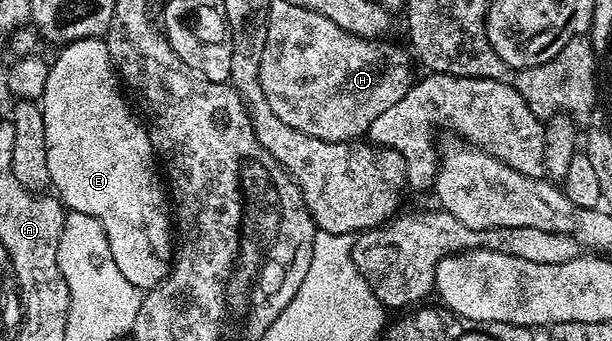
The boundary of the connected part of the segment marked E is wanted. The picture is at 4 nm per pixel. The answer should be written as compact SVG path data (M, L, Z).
M101 38L81 39L75 43L68 43L59 51L62 52L55 59L52 59L52 62L49 64L47 84L44 85L43 95L40 98L42 112L44 113L44 137L48 137L50 187L56 192L57 198L70 211L88 213L88 217L96 217L96 221L100 221L100 225L108 237L108 245L112 249L112 257L116 257L116 266L120 268L120 273L124 273L124 277L128 281L132 281L132 285L136 285L139 289L155 287L165 275L169 275L172 266L172 219L168 214L168 199L164 194L164 183L160 178L159 168L156 166L156 152L154 146L150 143L150 132L143 126L139 116L132 110L131 104L120 86L120 80L114 70L114 63L110 59L106 44Z

